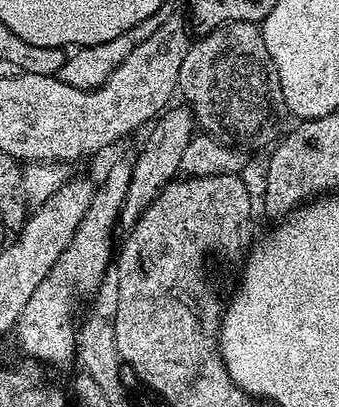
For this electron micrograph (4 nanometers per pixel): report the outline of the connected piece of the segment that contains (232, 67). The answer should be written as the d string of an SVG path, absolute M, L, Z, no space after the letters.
M238 20L221 24L211 32L203 33L199 39L197 44L195 41L189 47L186 58L182 58L178 85L179 95L184 95L183 103L191 107L199 131L241 150L267 149L281 135L280 123L286 117L286 109L282 98L280 71L278 66L274 66L274 58L270 58L270 50L266 50L263 31L255 23Z

